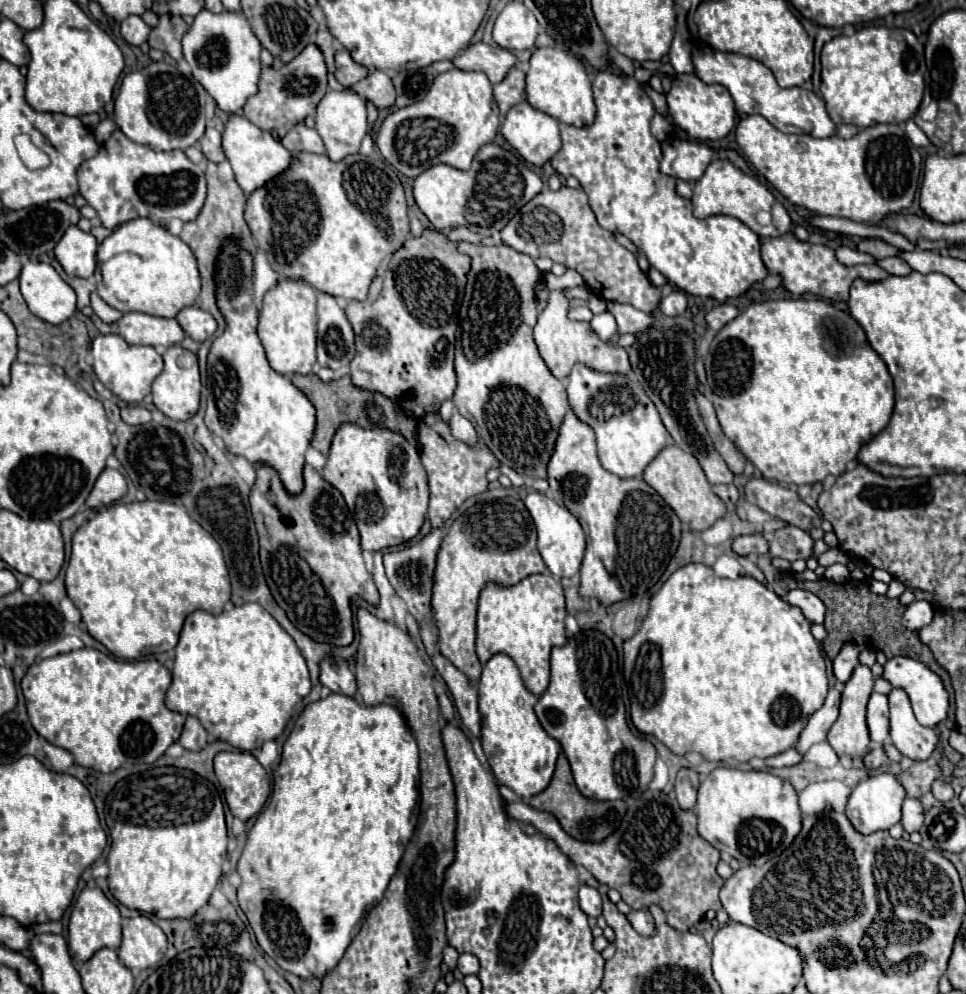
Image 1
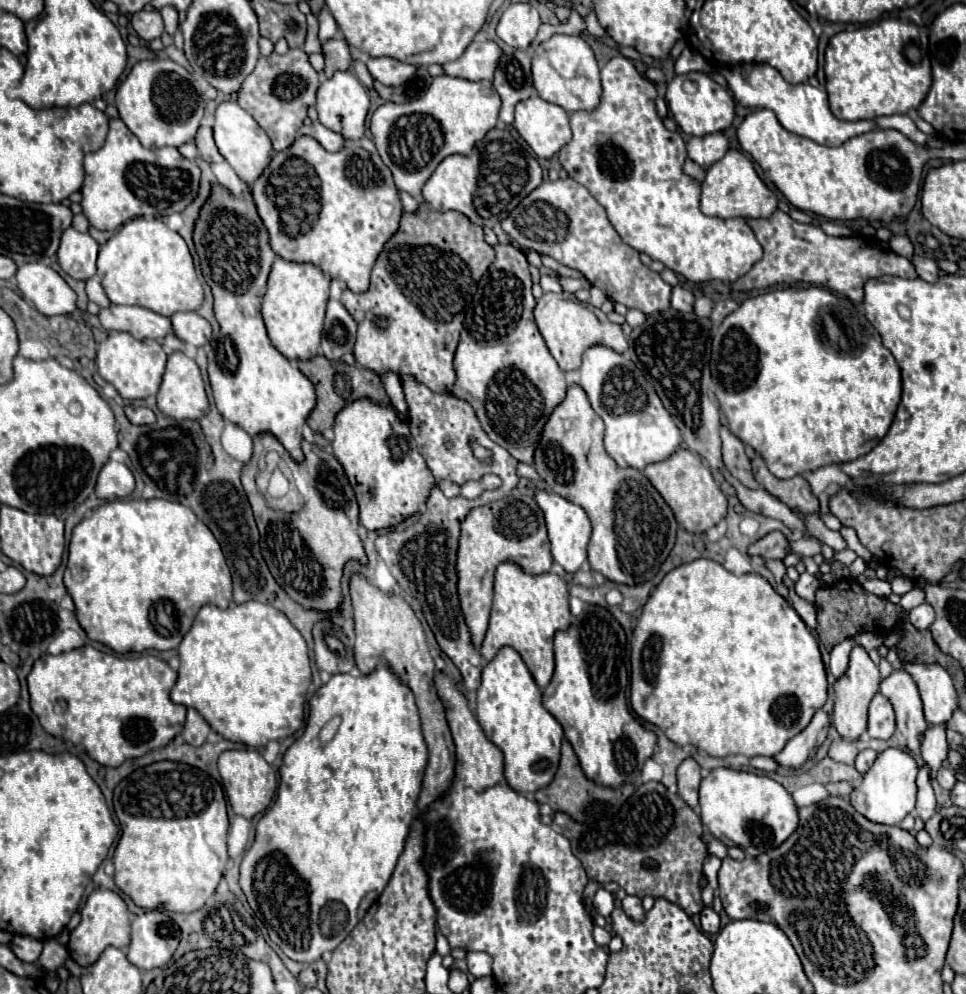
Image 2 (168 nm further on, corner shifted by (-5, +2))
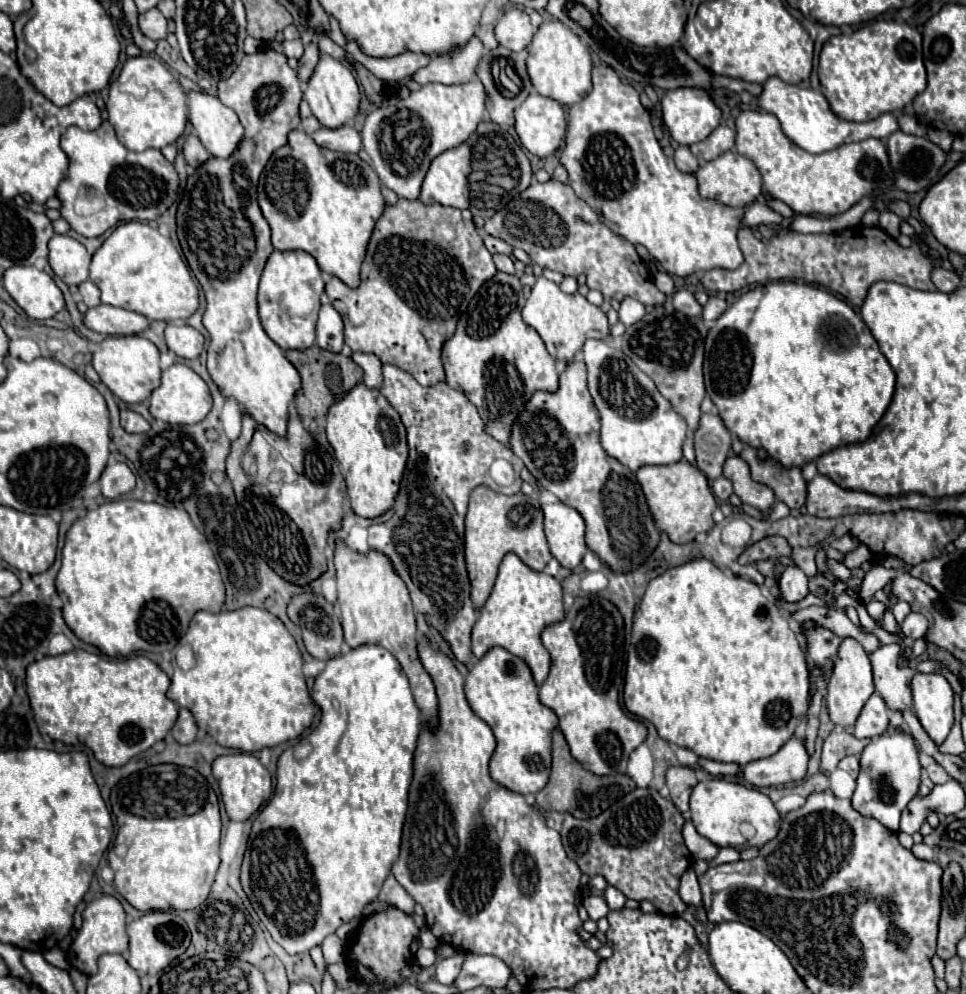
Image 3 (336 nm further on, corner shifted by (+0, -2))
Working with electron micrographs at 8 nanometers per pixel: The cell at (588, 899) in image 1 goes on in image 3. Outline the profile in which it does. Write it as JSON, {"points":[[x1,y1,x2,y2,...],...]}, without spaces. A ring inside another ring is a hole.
{"points":[[596,895,584,899,584,907,586,907,586,911,588,911,588,915,590,915,592,921,598,921,598,919,606,917,608,911,610,911,606,899,604,897,596,897]]}

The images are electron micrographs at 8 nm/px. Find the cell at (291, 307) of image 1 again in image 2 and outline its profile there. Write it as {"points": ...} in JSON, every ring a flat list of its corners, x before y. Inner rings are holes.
{"points":[[275,257,267,281,267,293,263,295,263,321,267,327,267,335,279,353,283,353,291,361,311,359,319,353,319,339,323,331,327,299,329,299,329,277,319,267,315,267,313,263,291,263]]}

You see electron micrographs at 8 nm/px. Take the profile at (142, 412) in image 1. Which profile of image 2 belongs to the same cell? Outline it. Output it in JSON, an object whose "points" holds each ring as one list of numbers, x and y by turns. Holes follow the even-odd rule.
{"points":[[127,405,125,415,135,425,151,425,151,423,155,423,155,413,151,409,147,409,147,407,141,407,141,405,139,407]]}

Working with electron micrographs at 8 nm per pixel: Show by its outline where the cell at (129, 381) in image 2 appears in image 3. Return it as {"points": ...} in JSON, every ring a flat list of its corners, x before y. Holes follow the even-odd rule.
{"points":[[142,335,106,337,96,345,92,365,100,375,100,381,124,403,140,403,160,385,160,353,156,345]]}

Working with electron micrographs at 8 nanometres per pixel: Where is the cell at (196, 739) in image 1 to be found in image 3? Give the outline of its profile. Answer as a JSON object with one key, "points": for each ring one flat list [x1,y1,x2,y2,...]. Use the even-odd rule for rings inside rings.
{"points":[[180,709,180,715,178,715,178,721,176,725,172,727,172,737,182,743,182,745,190,745,196,741,196,735,198,735,198,725,194,721,194,715,188,711,188,709]]}

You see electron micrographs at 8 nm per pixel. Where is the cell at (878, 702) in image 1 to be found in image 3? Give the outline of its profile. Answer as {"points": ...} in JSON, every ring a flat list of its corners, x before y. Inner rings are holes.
{"points":[[874,693,862,707,862,713,854,725,854,737,872,739,884,735,888,729,888,717,890,709,886,707,884,699,878,693]]}

